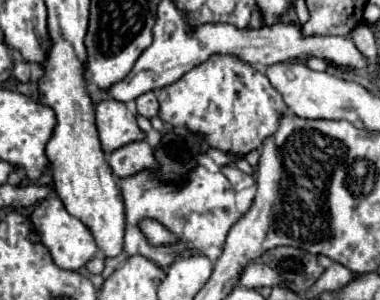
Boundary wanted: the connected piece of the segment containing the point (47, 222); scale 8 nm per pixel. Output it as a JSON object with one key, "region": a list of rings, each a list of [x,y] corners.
{"region":[[[50,197],[50,199],[44,199],[42,203],[38,203],[36,209],[30,213],[30,223],[36,229],[34,239],[50,251],[54,263],[60,269],[78,271],[96,255],[96,243],[94,243],[92,233],[84,227],[84,223],[80,219],[68,215],[64,203],[58,197]]]}

